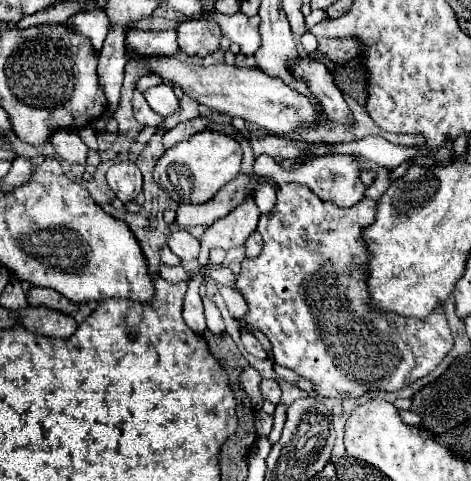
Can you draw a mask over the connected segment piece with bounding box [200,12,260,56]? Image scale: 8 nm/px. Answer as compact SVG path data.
M206 12L200 18L216 22L222 30L222 34L230 40L236 42L240 46L240 52L244 56L254 54L256 48L260 46L260 32L258 32L258 24L260 18L258 16L244 16L244 14L218 14L218 12Z

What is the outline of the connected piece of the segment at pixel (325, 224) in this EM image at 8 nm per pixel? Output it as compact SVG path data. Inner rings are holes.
M284 184L276 190L276 206L270 214L262 214L258 232L264 236L260 256L246 258L242 272L236 276L234 290L248 304L248 314L240 320L244 328L260 330L270 342L276 364L286 366L314 384L314 392L330 398L358 398L368 390L400 390L412 380L426 376L452 350L452 334L444 320L444 310L428 316L424 324L418 320L396 320L396 316L368 316L364 312L364 280L356 272L356 264L364 260L364 244L360 244L360 228L372 222L376 202L360 200L350 208L338 208L320 200L308 186Z

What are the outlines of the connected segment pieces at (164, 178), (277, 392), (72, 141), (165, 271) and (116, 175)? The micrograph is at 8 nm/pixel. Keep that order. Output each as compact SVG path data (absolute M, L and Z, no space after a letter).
M204 130L166 150L154 166L154 180L174 202L200 204L208 202L222 186L238 178L240 164L242 148L234 138L216 130Z
M264 378L262 384L260 384L260 390L262 390L262 398L264 398L264 400L270 400L272 404L278 404L278 402L280 402L282 390L280 390L280 386L278 386L276 380Z
M58 130L50 138L54 152L68 164L86 164L86 144L80 140L78 130Z
M162 266L160 276L170 282L170 284L180 284L180 282L188 282L188 272L182 266Z
M118 162L110 166L106 178L122 202L130 202L142 192L142 172L132 162Z

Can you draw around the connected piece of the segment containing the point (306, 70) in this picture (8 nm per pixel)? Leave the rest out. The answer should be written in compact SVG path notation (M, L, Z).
M298 56L292 62L290 70L292 70L292 76L296 80L306 82L310 94L318 100L318 104L322 106L324 114L330 120L338 120L342 124L352 122L352 114L350 114L350 110L342 98L342 92L336 88L328 68L318 58Z

